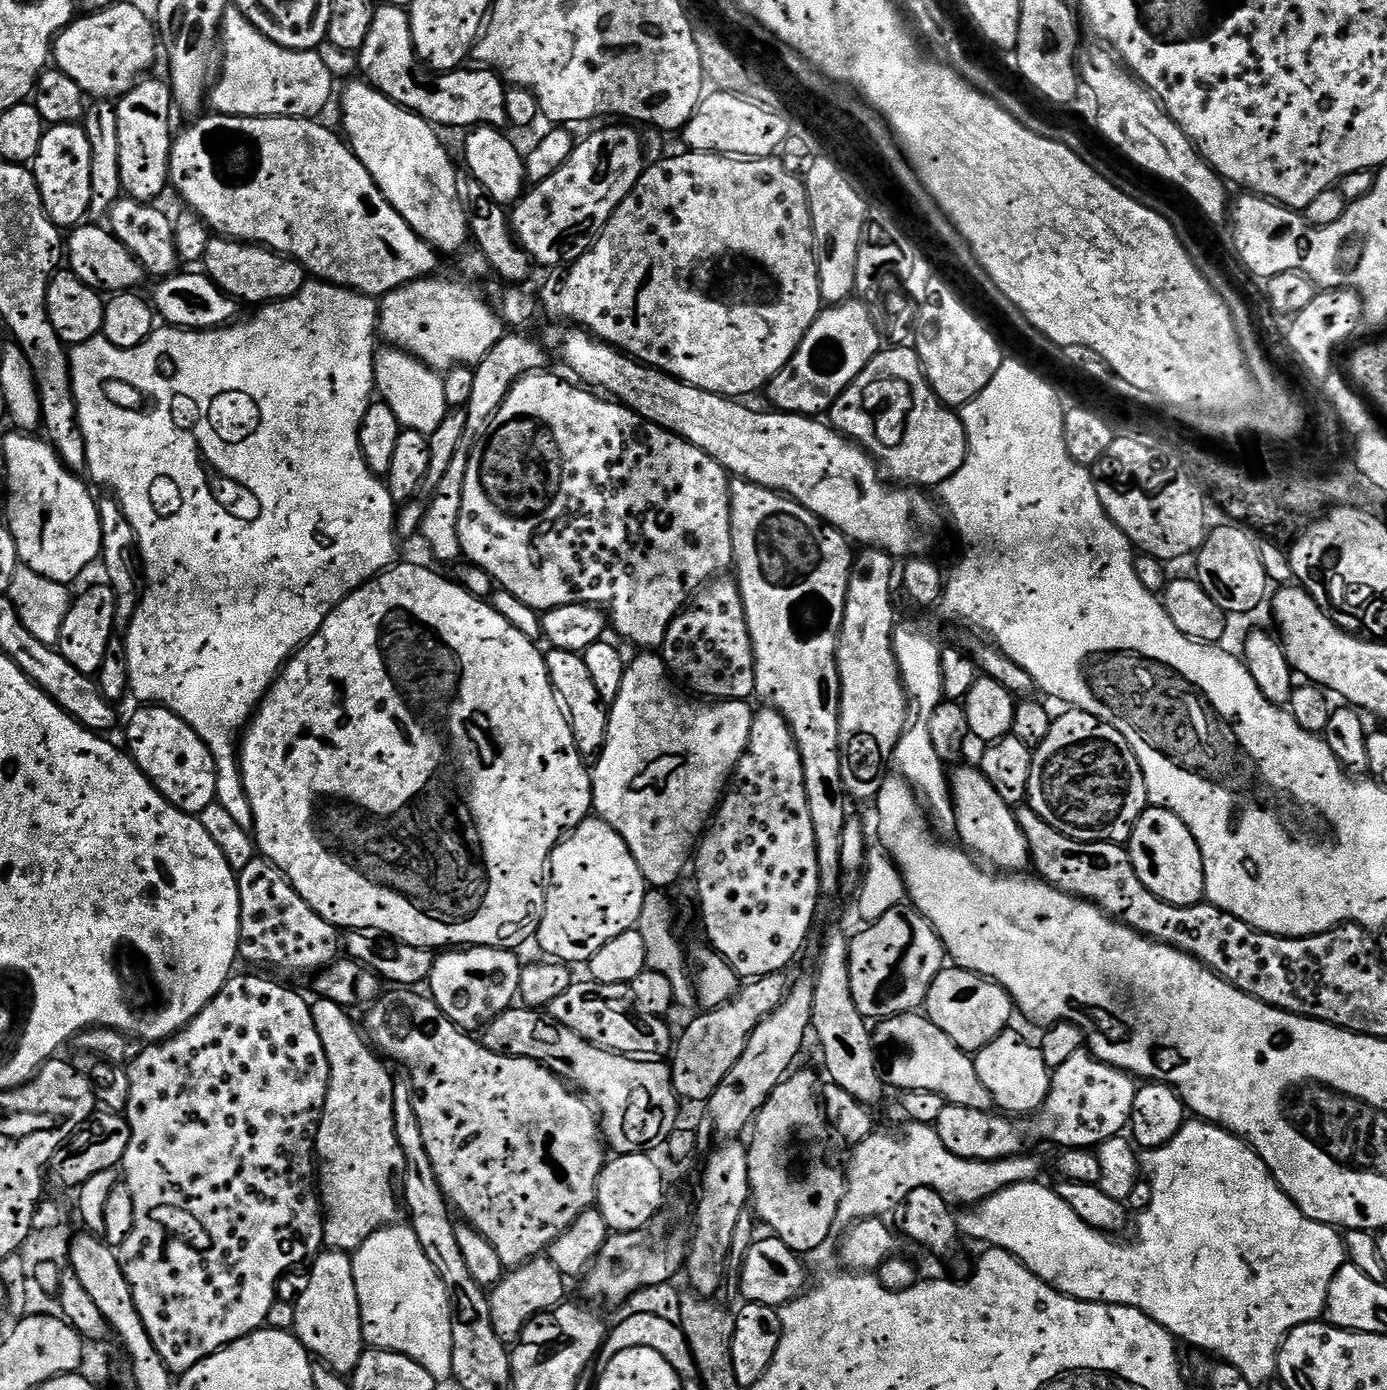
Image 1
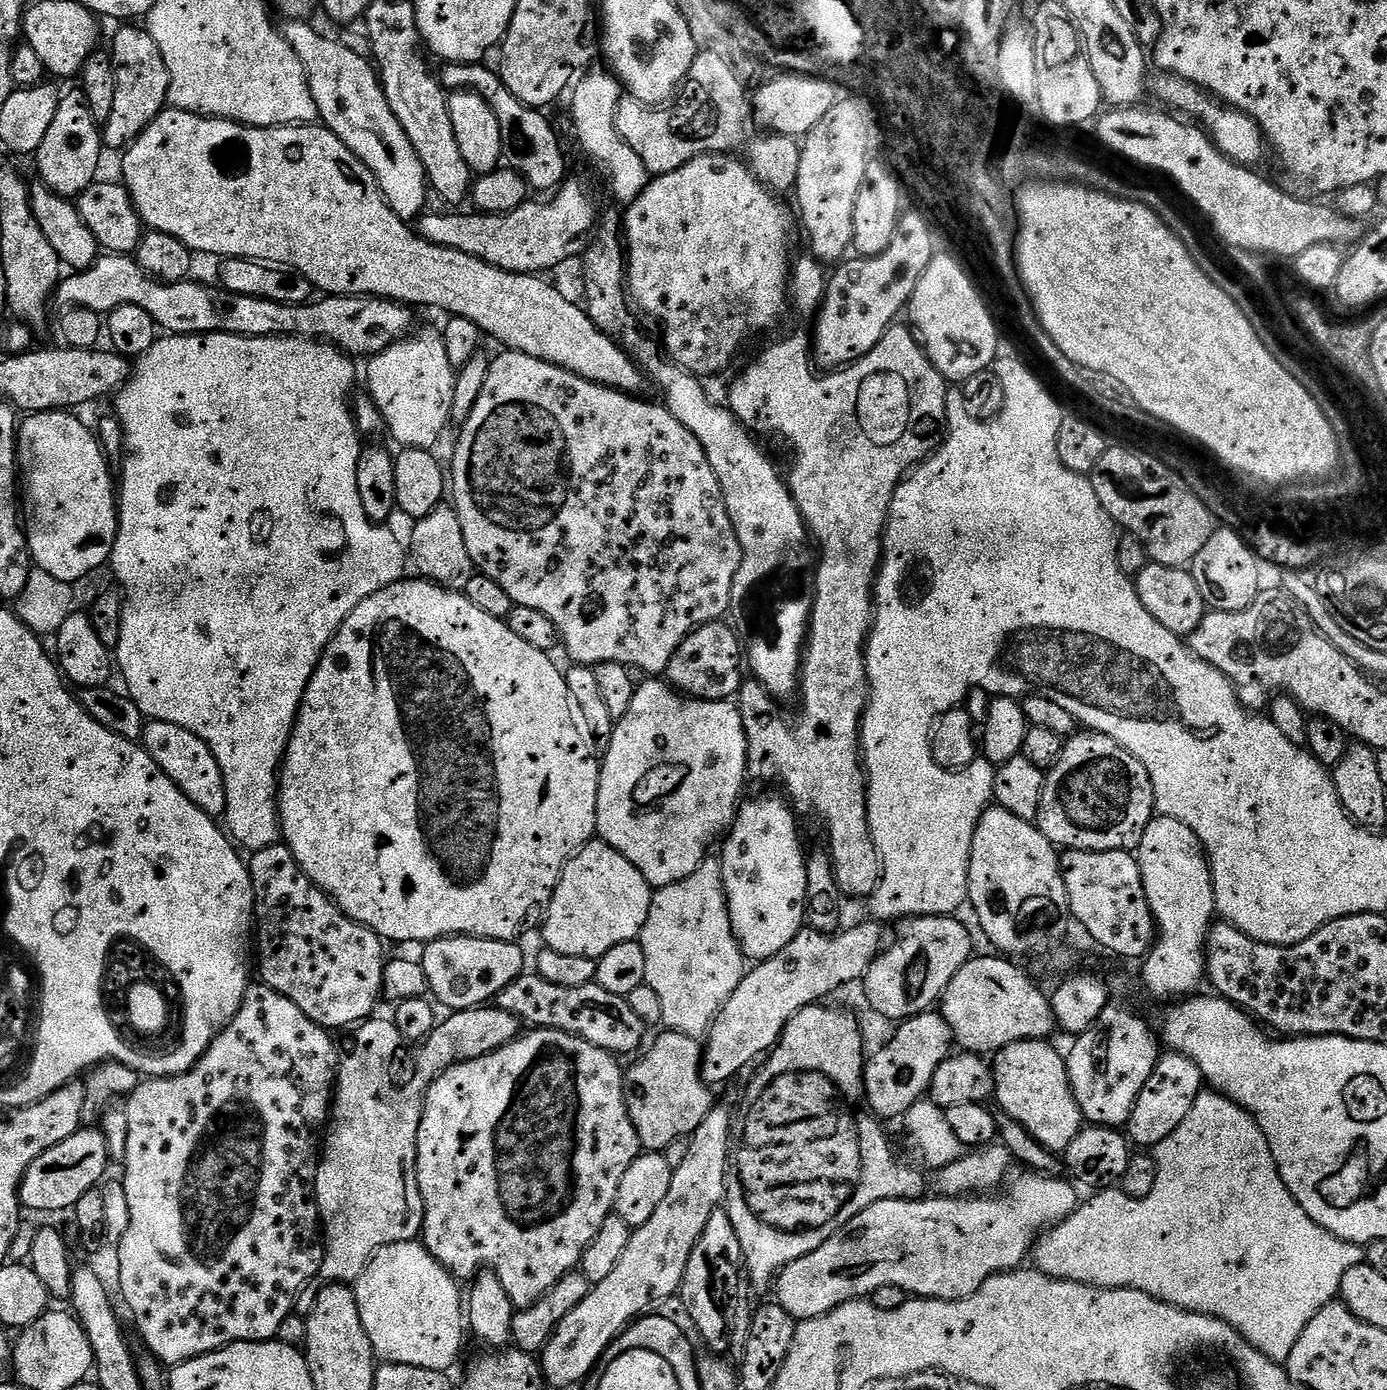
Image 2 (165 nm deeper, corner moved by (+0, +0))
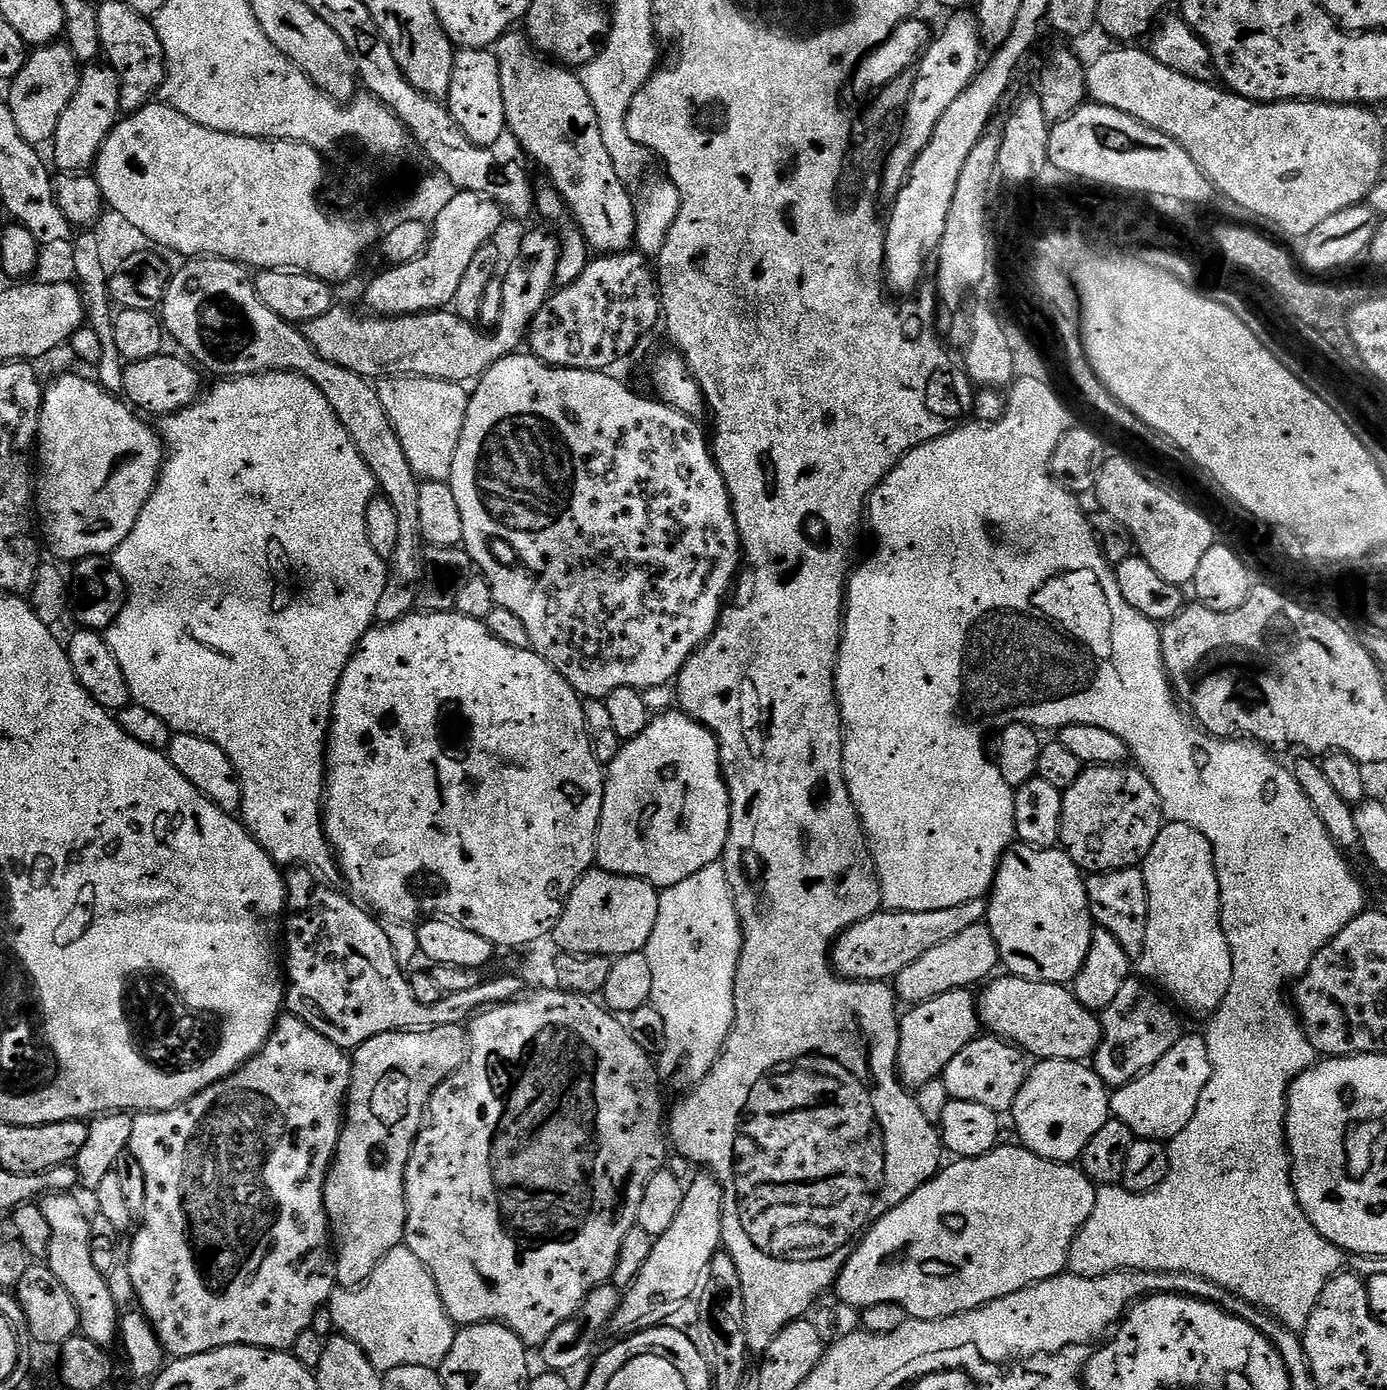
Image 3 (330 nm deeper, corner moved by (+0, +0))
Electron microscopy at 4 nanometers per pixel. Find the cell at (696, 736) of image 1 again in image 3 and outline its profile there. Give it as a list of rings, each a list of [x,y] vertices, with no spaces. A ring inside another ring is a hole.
[[[673,710],[673,712],[664,712],[661,716],[653,715],[649,719],[646,730],[642,730],[642,734],[638,734],[638,738],[621,743],[620,753],[606,768],[602,814],[600,815],[600,825],[596,831],[595,863],[599,867],[606,872],[649,880],[658,890],[678,886],[678,882],[690,878],[690,874],[698,874],[698,870],[702,870],[702,866],[710,866],[723,857],[729,830],[730,798],[728,797],[728,787],[724,781],[724,776],[720,773],[720,744],[716,740],[716,735],[710,729],[702,726],[697,720],[690,718],[684,712]]]

